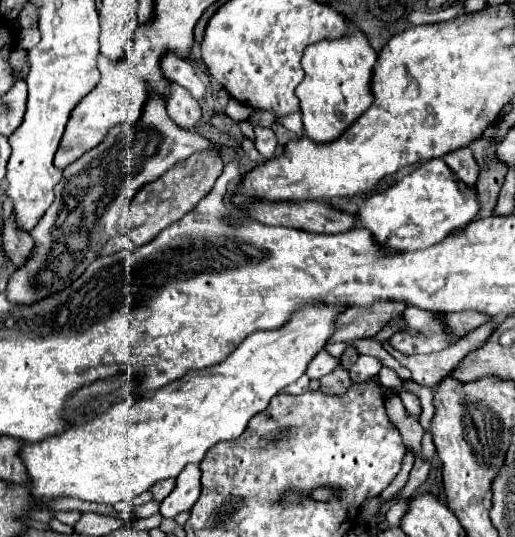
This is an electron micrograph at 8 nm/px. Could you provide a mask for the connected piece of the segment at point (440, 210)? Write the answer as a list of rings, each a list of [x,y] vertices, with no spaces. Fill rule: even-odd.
[[[431,159],[383,193],[371,195],[357,211],[361,227],[367,227],[381,245],[393,251],[427,249],[443,241],[453,229],[471,223],[481,209],[475,185],[463,183],[443,159]]]

